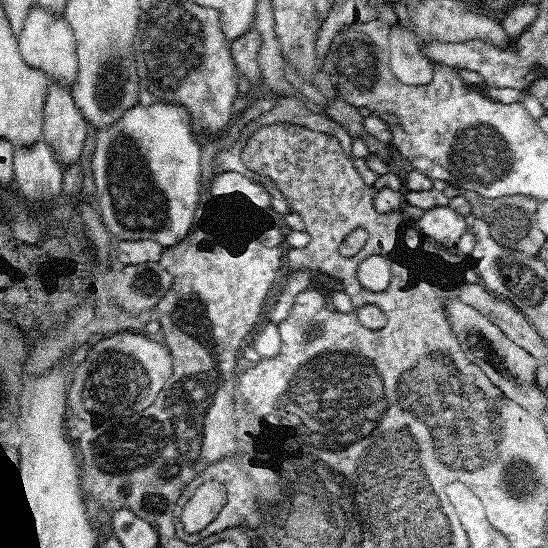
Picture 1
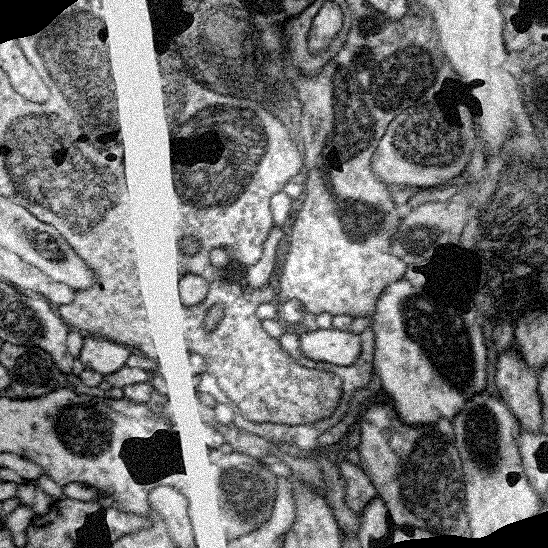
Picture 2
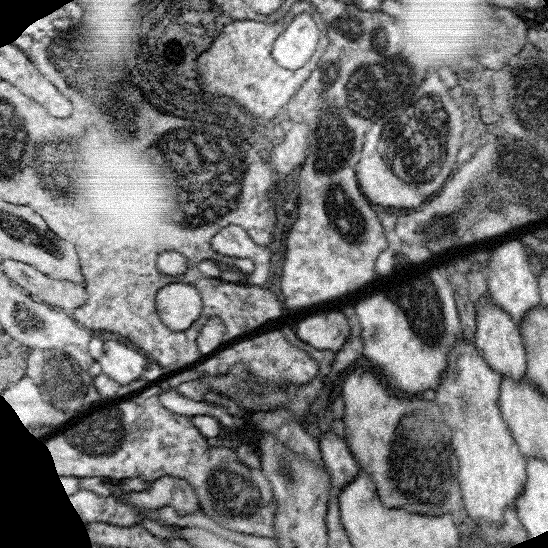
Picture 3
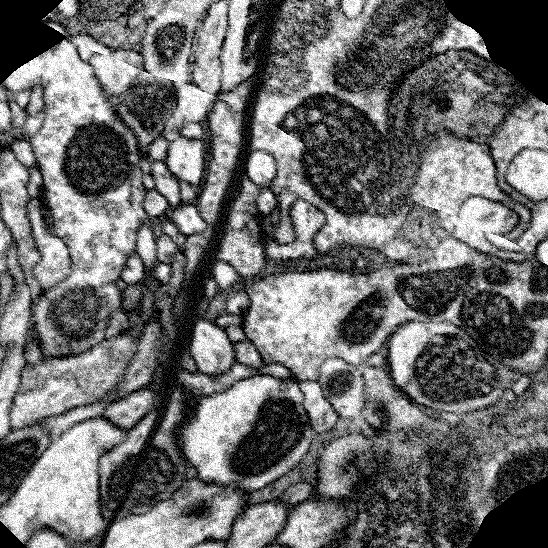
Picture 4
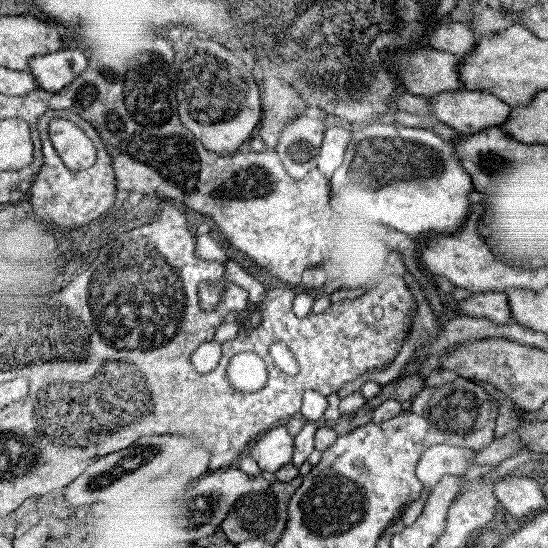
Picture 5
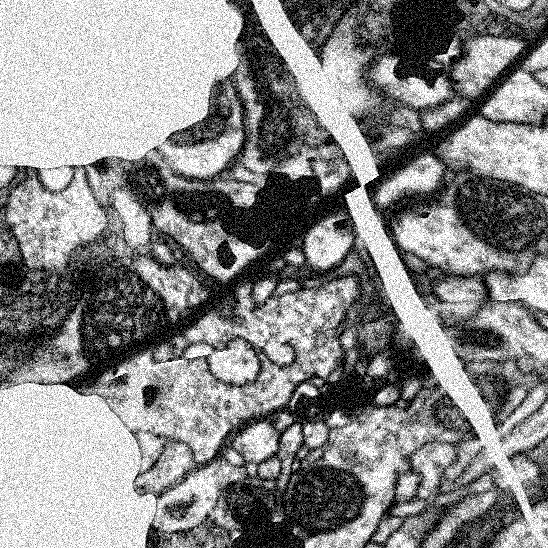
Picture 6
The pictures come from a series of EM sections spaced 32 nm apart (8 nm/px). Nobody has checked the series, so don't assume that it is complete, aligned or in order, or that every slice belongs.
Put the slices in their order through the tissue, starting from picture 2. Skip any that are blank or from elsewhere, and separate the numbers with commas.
2, 1, 5, 4, 3, 6

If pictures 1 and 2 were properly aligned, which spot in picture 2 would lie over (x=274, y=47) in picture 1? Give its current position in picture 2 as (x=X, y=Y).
(x=330, y=494)

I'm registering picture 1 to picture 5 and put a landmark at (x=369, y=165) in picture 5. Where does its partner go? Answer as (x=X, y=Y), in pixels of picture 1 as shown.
(x=143, y=212)

